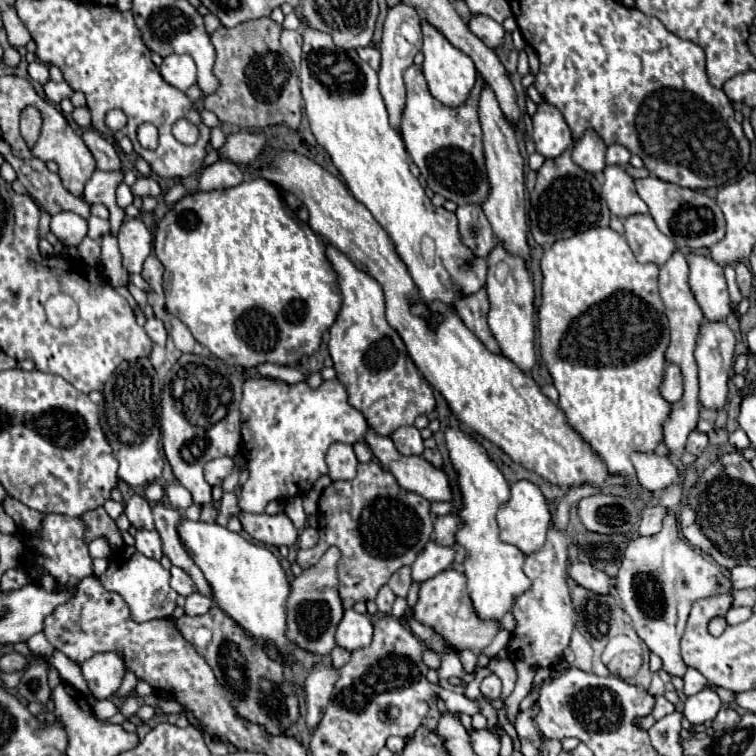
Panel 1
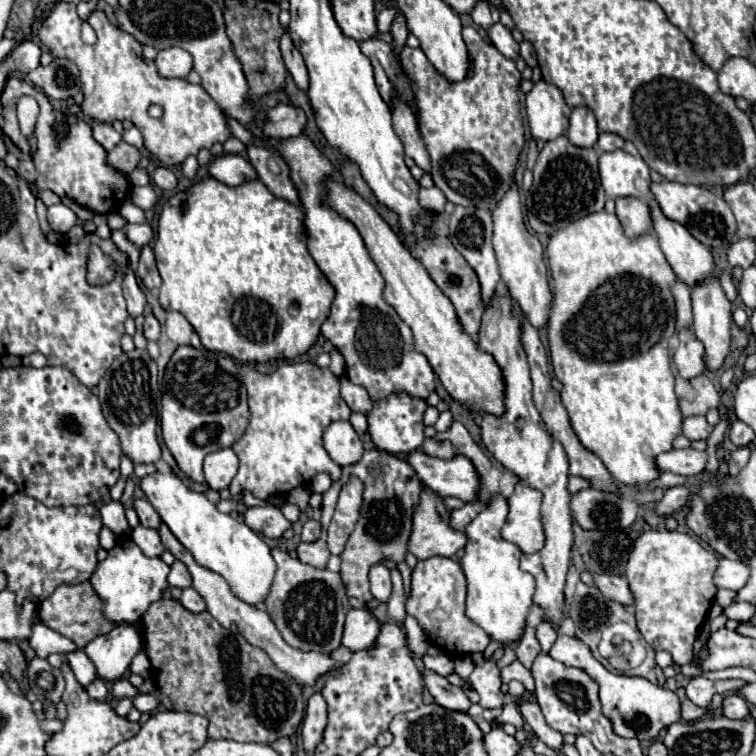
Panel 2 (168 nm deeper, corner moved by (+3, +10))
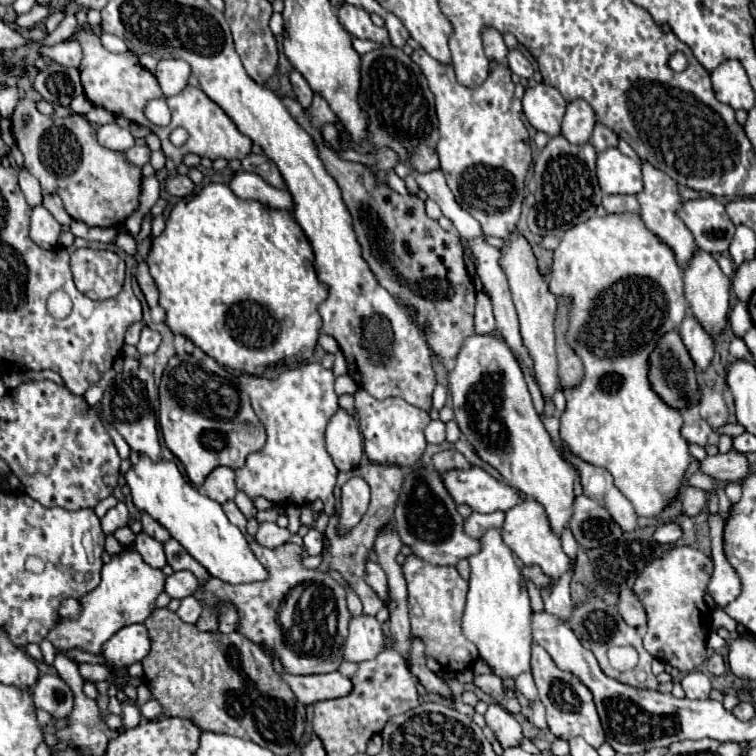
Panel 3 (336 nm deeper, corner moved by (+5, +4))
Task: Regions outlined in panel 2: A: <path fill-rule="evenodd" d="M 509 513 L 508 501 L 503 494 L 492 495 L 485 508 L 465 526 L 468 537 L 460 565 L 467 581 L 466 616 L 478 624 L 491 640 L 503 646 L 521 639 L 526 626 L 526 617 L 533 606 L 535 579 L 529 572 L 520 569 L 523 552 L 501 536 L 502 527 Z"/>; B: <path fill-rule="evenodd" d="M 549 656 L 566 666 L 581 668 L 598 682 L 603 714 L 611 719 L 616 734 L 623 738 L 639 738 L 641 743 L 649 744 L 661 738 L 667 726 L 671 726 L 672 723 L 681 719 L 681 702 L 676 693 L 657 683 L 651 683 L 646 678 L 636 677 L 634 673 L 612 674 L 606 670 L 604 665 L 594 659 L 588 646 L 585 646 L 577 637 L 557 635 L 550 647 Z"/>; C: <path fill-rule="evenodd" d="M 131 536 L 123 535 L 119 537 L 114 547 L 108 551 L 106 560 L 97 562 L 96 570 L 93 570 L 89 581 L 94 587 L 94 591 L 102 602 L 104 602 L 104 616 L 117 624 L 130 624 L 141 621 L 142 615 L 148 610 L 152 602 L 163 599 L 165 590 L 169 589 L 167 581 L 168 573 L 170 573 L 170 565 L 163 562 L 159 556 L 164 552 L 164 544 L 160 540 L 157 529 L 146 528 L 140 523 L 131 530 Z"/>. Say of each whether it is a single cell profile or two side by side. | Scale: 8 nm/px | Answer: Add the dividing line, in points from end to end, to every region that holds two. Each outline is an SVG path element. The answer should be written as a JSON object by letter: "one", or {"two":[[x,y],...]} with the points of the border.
{"A":"one","B":"one","C":{"two":[[130,536],[147,555],[158,557]]}}

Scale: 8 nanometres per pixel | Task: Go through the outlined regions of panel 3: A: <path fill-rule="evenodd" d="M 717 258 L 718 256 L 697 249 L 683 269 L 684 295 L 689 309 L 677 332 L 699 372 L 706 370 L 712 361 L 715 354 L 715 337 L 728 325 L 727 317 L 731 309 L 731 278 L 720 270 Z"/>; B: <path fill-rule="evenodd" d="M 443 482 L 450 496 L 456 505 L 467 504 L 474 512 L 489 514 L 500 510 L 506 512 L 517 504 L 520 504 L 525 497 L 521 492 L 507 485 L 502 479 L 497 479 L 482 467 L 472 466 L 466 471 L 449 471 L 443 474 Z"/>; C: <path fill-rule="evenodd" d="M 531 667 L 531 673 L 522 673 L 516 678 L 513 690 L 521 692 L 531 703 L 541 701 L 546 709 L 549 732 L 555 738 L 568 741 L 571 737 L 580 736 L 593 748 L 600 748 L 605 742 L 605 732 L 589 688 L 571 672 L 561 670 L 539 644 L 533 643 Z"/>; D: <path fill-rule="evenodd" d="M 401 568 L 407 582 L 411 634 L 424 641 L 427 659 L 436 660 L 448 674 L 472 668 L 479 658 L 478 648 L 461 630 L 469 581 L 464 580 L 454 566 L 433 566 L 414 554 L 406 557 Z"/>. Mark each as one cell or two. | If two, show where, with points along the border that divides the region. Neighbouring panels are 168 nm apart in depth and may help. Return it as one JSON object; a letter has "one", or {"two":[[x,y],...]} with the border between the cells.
{"A":{"two":[[688,312],[702,324],[714,337]]},"B":"one","C":{"two":[[531,672],[535,686],[539,700]]},"D":"one"}

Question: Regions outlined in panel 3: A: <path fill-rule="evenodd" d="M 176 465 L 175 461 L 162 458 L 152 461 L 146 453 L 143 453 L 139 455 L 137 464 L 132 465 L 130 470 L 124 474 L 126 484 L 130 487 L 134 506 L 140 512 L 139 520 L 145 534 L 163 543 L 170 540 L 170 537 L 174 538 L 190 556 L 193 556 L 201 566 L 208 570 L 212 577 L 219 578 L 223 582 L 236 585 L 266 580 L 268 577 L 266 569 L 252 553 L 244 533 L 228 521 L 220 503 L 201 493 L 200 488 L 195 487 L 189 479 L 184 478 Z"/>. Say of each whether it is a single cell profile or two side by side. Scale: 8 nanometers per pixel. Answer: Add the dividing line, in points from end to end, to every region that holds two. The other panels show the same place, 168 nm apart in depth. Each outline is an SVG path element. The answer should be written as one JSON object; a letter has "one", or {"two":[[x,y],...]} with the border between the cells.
{"A":{"two":[[140,514],[146,512],[151,515],[170,536]]}}

